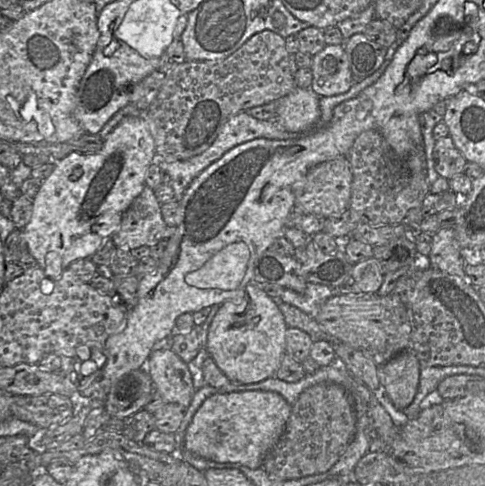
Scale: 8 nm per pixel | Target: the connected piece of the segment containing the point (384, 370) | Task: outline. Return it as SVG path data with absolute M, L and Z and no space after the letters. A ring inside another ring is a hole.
M411 349L378 367L380 384L398 409L405 409L412 403L419 386L420 367L418 357Z

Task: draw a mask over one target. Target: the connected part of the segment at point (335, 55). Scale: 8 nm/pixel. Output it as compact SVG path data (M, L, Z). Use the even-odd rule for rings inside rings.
M327 45L313 56L311 89L320 97L346 93L353 86L353 74L343 45Z

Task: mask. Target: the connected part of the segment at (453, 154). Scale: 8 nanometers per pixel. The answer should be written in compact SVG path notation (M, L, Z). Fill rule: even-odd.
M449 135L436 141L433 150L433 160L436 172L447 180L464 173L467 163L467 160L457 149Z

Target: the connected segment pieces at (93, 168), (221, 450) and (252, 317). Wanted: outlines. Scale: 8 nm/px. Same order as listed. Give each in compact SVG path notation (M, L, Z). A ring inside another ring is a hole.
M126 116L120 123L108 134L104 139L102 148L93 154L83 154L79 152L71 152L61 160L59 160L53 169L51 175L44 180L37 192L32 198L32 215L30 221L21 230L23 239L25 240L30 254L34 257L39 267L45 267L45 260L50 252L57 253L61 258L61 265L63 268L68 269L69 266L78 259L90 258L96 251L103 245L106 240L111 239L112 235L117 231L124 212L128 209L134 199L142 192L145 187L145 175L151 163L154 163L156 149L154 139L151 135L148 123L143 116Z
M272 391L214 394L194 414L182 448L217 463L238 463L257 469L283 433L291 411L292 406Z
M251 283L233 300L220 305L209 327L207 350L231 382L259 383L275 376L286 353L287 329L276 301Z

